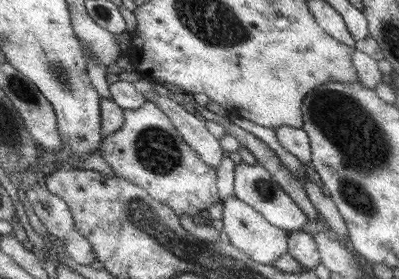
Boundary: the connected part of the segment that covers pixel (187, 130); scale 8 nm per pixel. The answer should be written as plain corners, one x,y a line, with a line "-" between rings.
155,91
145,93
144,96
147,101
155,103
168,114
169,120
176,125
184,140
199,153
205,163
212,165
213,168
219,167
226,154
225,150
221,147
219,139
209,133
205,124
195,117
195,114
192,115
183,105

